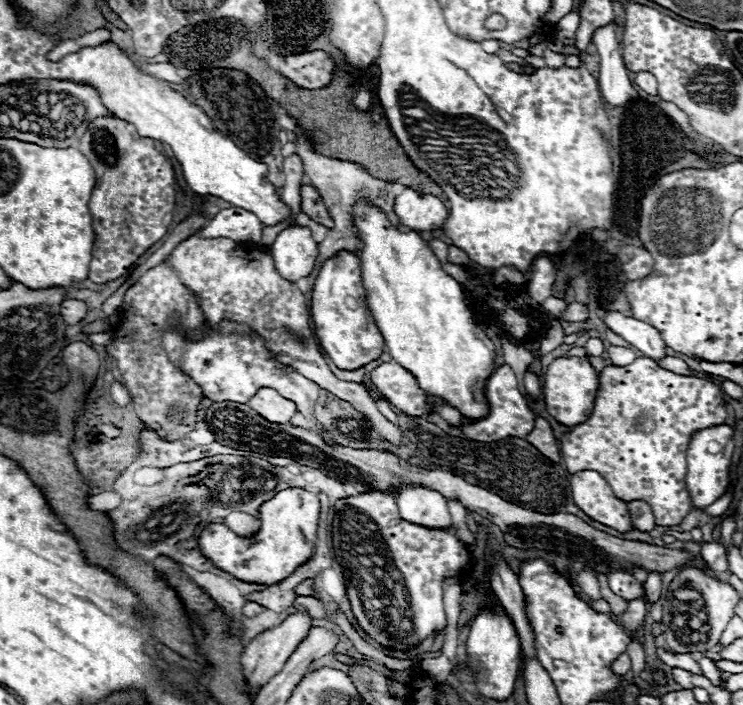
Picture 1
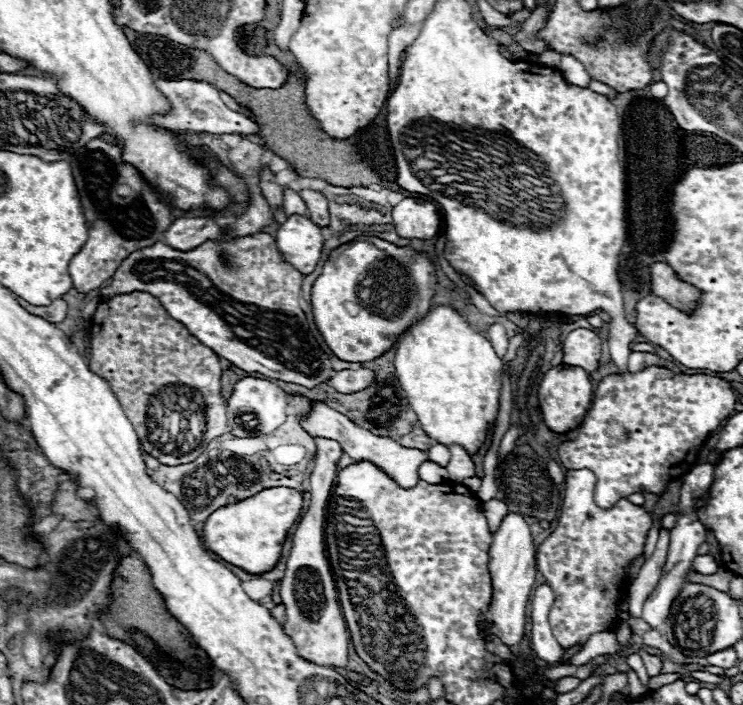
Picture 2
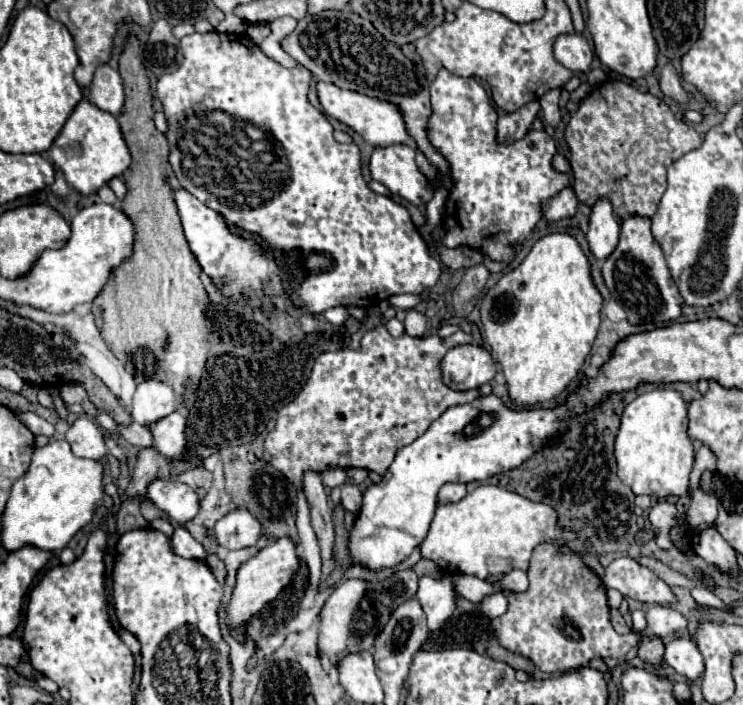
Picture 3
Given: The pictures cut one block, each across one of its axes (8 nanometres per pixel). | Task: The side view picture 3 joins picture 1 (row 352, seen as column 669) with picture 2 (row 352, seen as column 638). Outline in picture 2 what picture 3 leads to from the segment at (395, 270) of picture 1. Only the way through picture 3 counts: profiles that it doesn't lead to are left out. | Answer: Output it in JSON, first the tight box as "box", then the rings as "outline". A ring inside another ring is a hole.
{"box":[396,304,502,454],"outline":[[[438,304],[404,330],[396,344],[398,380],[424,432],[440,444],[460,444],[474,454],[498,418],[502,362],[490,342],[452,306]]]}

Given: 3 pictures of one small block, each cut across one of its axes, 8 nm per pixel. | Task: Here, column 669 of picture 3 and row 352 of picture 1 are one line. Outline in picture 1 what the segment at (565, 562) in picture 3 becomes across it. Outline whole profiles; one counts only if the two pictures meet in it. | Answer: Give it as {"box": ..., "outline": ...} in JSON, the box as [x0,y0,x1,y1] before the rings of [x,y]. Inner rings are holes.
{"box":[608,346,638,366],"outline":[[[610,346],[608,348],[608,356],[610,356],[610,360],[612,360],[614,366],[628,366],[628,364],[632,364],[638,358],[636,350],[632,350],[632,348],[620,348],[620,346]]]}

